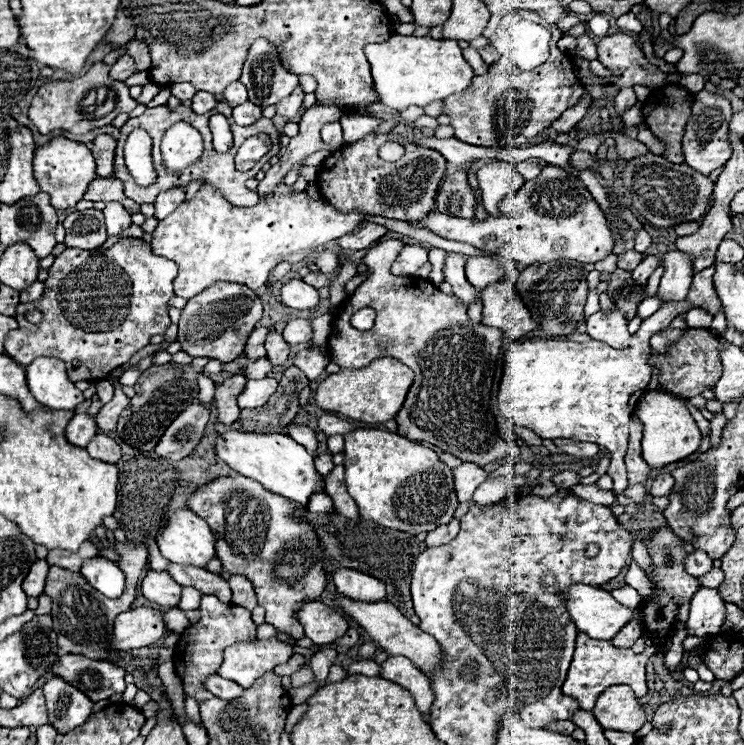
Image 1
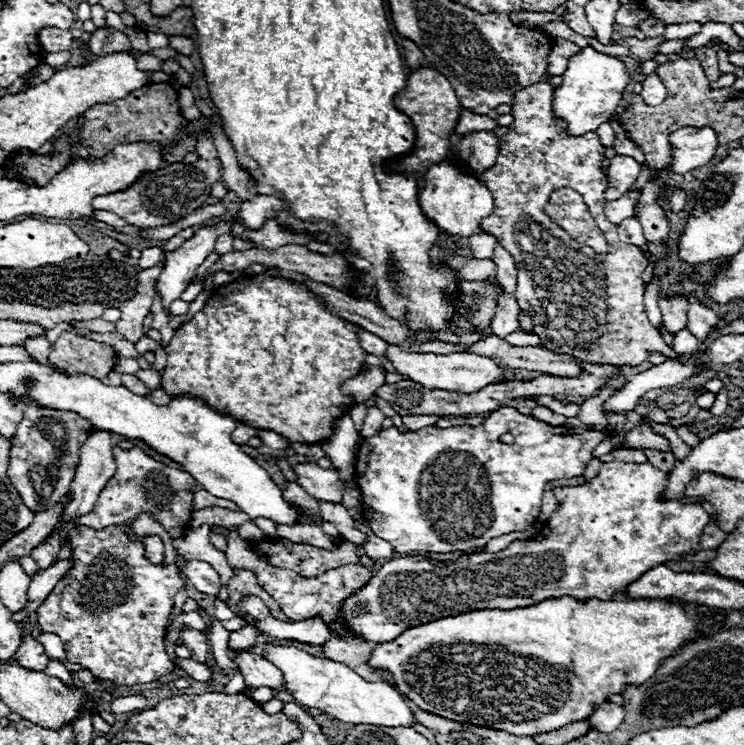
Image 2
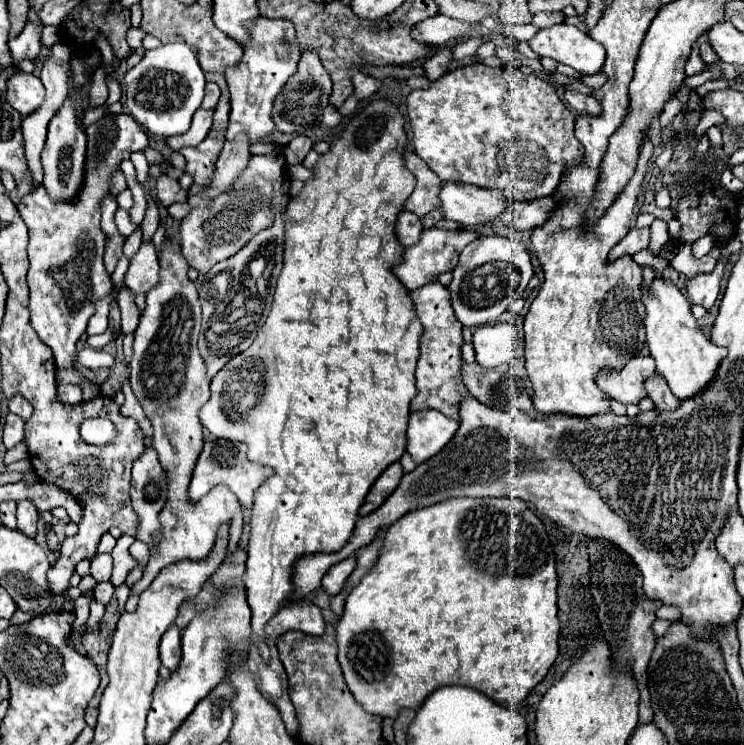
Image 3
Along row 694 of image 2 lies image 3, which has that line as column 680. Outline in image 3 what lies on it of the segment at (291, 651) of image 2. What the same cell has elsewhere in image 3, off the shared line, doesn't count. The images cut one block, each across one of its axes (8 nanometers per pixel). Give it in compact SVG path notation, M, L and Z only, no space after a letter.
M656 278L648 290L642 292L646 306L646 340L652 358L656 360L656 372L664 376L668 388L678 400L690 400L692 394L700 394L716 376L720 362L728 356L726 348L714 346L692 316L690 302L670 282Z

